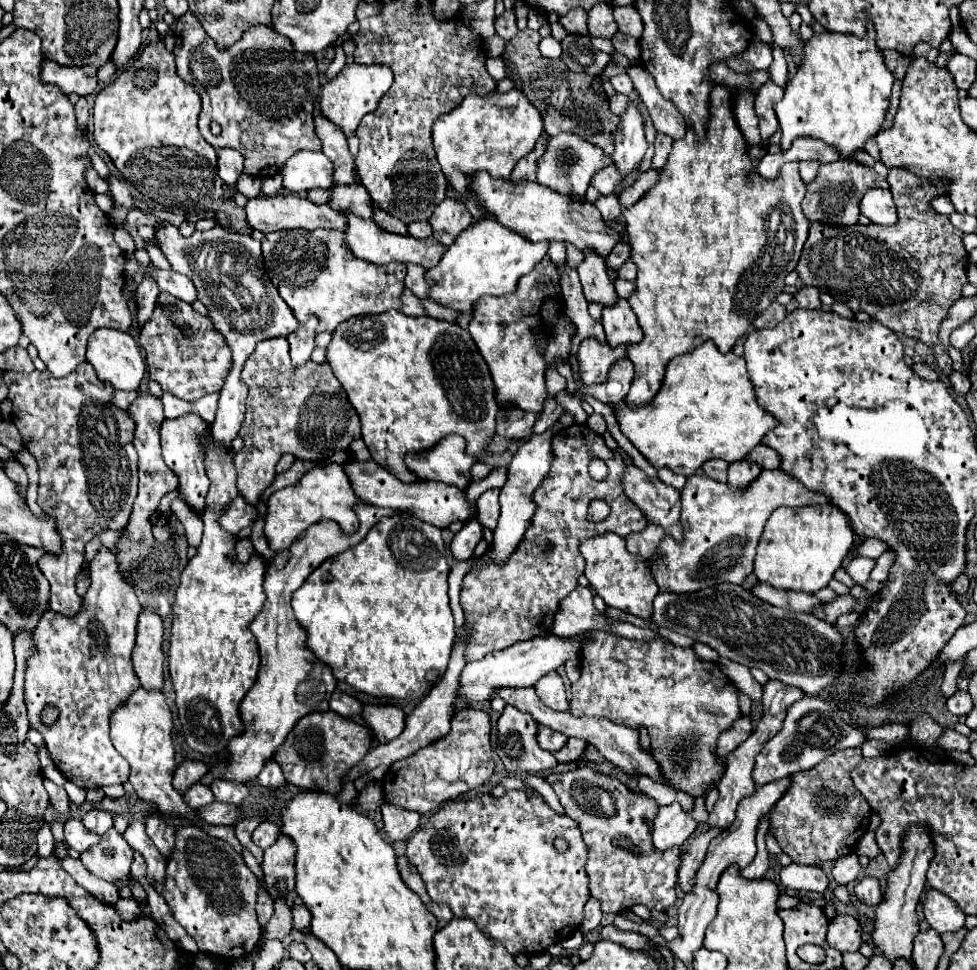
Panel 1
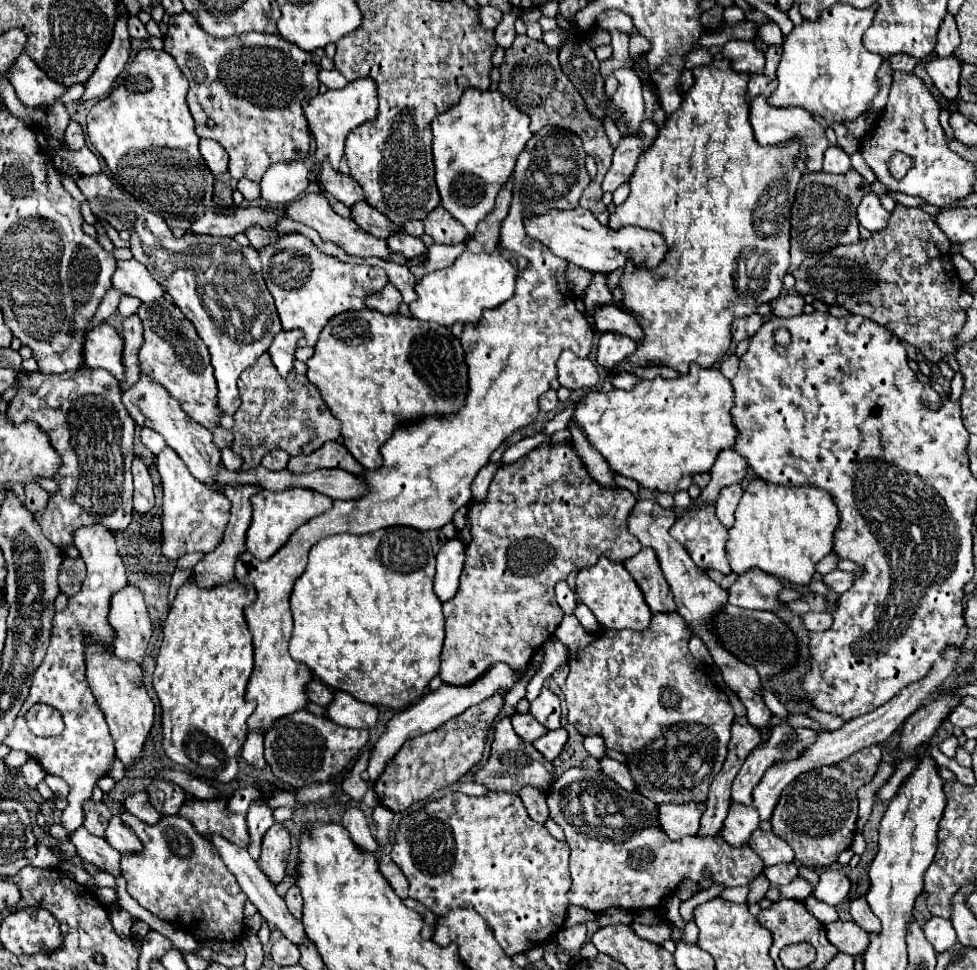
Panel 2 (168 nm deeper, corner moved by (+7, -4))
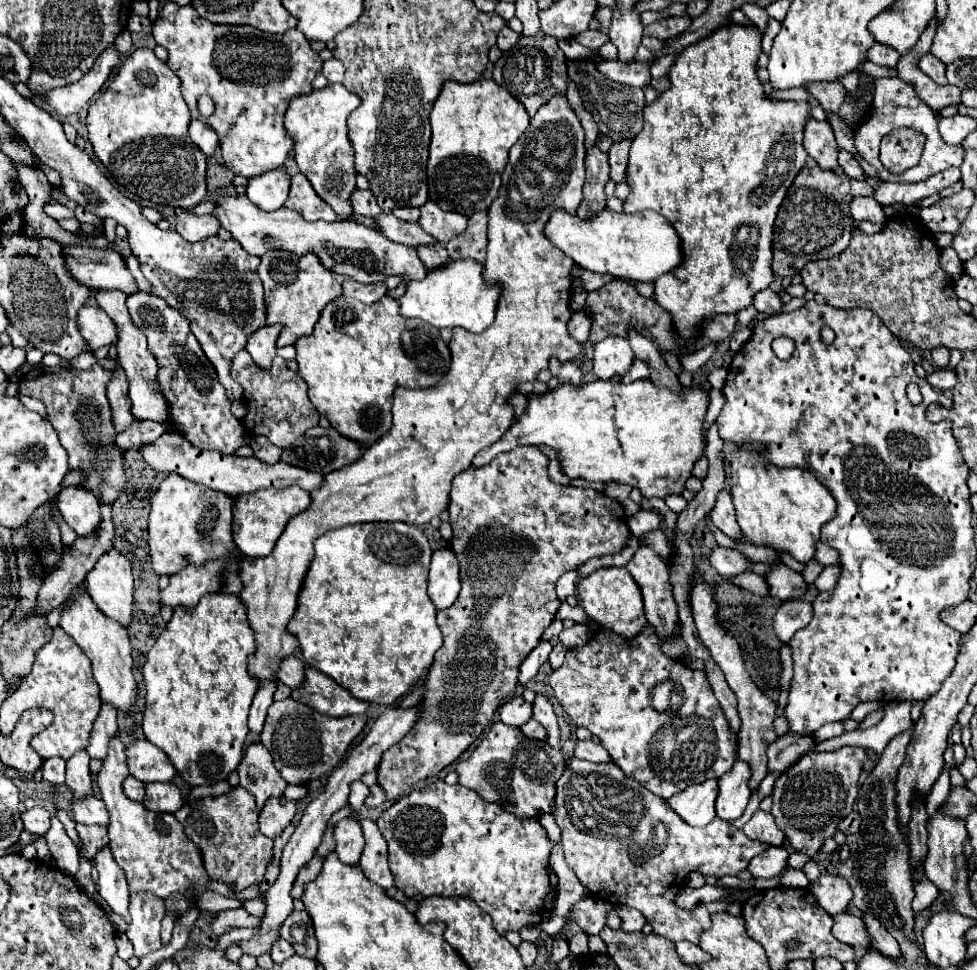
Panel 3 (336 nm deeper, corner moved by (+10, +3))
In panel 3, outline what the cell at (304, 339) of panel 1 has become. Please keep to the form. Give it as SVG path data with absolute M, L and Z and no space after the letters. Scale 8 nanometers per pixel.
M266 325L266 327L260 327L256 333L252 333L252 337L248 339L246 351L252 355L256 365L264 369L272 367L272 359L276 355L276 339L280 331L282 331L280 325Z

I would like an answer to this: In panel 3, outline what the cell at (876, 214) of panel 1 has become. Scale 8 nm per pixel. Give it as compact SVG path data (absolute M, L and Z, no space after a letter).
M854 197L850 203L850 213L856 221L872 221L872 223L884 223L884 207L874 197Z

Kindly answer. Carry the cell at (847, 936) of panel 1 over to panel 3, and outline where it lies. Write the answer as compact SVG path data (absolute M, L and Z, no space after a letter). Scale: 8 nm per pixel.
M840 913L832 919L834 919L832 935L836 939L840 939L842 943L846 943L850 947L868 947L870 945L870 935L860 917L850 915L850 913Z

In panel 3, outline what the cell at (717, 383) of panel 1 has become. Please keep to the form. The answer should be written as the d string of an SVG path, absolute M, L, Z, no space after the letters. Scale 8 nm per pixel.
M620 379L594 381L584 385L564 383L554 391L532 395L526 413L512 423L498 443L482 449L472 467L488 465L498 453L510 451L518 445L550 445L560 453L562 469L568 477L584 477L588 481L620 481L630 487L638 487L644 497L680 495L686 479L692 475L694 463L704 455L704 419L708 413L710 395L700 385L680 389L680 395L668 391L668 387L656 387L652 379L640 379L630 385Z

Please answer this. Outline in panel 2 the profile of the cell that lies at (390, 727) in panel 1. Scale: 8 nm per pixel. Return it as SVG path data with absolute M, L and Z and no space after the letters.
M337 690L333 702L325 708L329 720L346 728L373 728L377 724L377 706L359 702L351 694Z

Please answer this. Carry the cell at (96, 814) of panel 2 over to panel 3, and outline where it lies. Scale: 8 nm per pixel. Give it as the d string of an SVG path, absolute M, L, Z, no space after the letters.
M78 751L66 761L66 785L72 789L74 799L86 799L94 795L94 781L88 769L90 757L86 751Z

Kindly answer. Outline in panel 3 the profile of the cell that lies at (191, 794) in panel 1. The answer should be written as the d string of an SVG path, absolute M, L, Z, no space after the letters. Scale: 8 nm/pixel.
M234 787L218 797L200 797L188 801L174 817L184 825L186 835L198 845L204 865L212 879L236 883L236 891L264 881L266 867L272 859L272 839L258 831L258 809L244 787Z

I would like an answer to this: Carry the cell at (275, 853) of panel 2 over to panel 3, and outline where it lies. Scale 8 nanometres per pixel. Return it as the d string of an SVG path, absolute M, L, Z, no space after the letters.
M284 797L270 799L260 813L260 833L270 839L276 839L290 825L294 815L296 815L294 801L286 801Z

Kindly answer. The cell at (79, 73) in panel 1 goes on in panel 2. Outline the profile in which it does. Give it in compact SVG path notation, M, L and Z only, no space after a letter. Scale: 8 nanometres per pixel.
M21 52L19 58L11 64L7 78L13 88L17 88L17 98L29 108L53 104L67 90L65 86L59 86L59 82L51 82L25 52Z

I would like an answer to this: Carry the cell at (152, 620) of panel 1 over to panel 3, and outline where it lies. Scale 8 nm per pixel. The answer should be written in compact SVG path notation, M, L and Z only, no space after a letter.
M110 549L108 553L104 553L98 563L94 565L94 569L88 573L86 577L88 583L88 593L92 597L92 601L98 605L98 609L112 621L120 623L124 629L128 629L128 625L134 619L134 577L132 577L132 567L130 561L120 555L116 549Z

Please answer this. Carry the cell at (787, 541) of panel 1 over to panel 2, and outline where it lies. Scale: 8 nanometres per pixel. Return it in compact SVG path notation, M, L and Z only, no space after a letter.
M759 478L751 480L743 490L743 498L735 510L735 524L727 538L727 560L735 574L743 574L753 566L763 572L785 578L793 584L807 586L815 574L815 564L833 550L833 532L839 524L839 510L829 492L815 486L777 486Z

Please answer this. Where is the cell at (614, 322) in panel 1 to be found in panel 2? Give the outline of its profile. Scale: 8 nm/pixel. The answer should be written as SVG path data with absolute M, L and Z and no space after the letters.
M601 334L599 350L597 350L597 366L603 370L611 370L613 366L627 362L627 358L637 350L631 338L619 338L619 334Z

